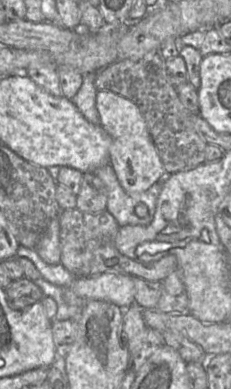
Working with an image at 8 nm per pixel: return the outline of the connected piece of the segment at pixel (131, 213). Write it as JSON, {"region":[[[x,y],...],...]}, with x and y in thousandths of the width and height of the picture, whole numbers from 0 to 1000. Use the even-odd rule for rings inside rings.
{"region":[[[459,424],[403,442],[455,473],[468,494],[459,542],[485,550],[515,581],[641,578],[680,532],[697,465],[623,494],[545,494],[489,432]]]}

